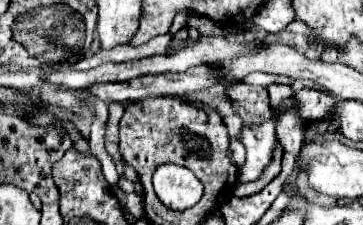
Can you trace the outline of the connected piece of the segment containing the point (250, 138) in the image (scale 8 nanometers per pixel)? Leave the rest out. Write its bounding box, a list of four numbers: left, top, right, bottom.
[238,122,278,180]

